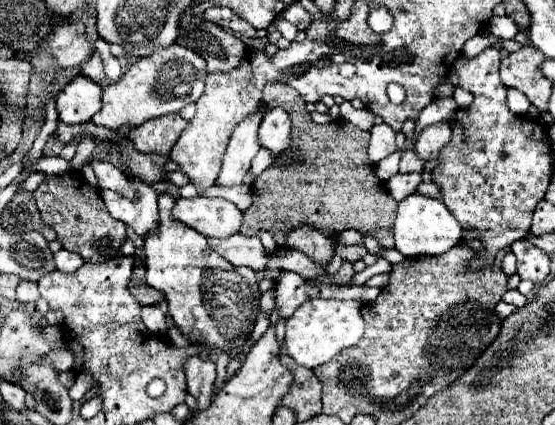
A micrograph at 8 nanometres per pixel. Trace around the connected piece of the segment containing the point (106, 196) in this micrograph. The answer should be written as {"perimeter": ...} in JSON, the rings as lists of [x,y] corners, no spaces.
{"perimeter":[[[129,179],[129,181],[139,191],[139,199],[125,199],[115,191],[103,191],[101,197],[115,219],[133,227],[133,231],[145,239],[159,227],[157,193],[149,183],[141,183],[139,179]]]}

